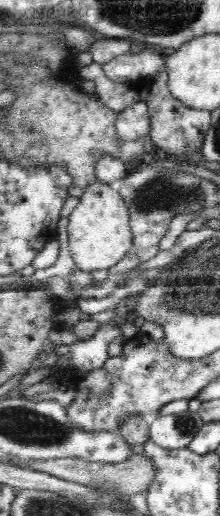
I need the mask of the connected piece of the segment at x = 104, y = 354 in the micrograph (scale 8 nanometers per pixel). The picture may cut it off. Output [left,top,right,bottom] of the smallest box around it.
[53,323,126,372]

